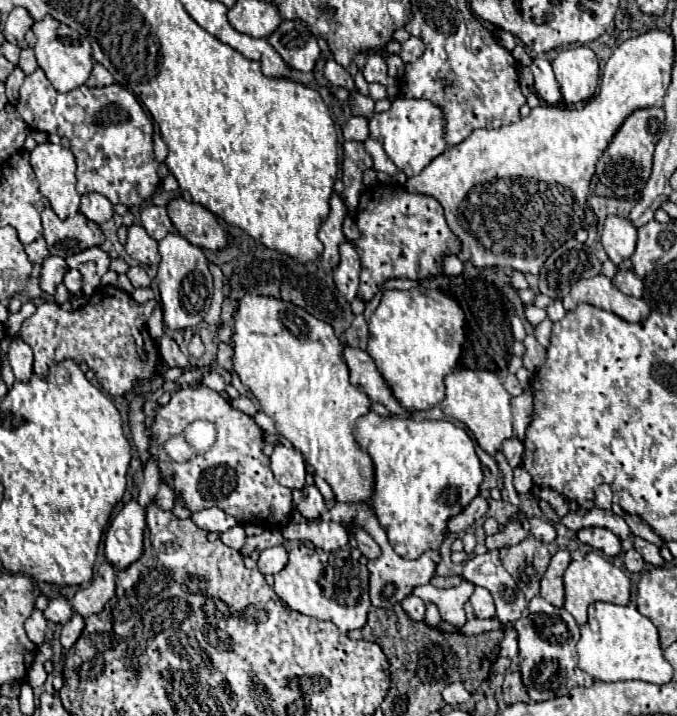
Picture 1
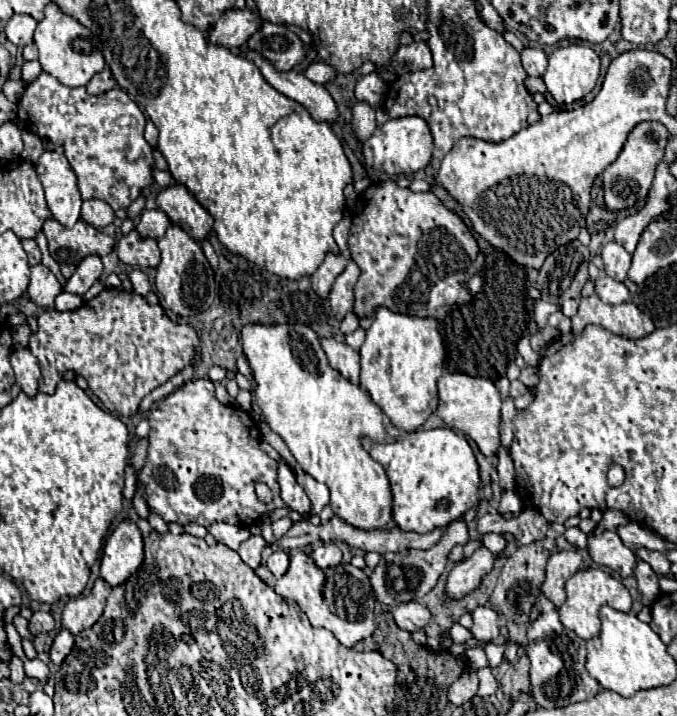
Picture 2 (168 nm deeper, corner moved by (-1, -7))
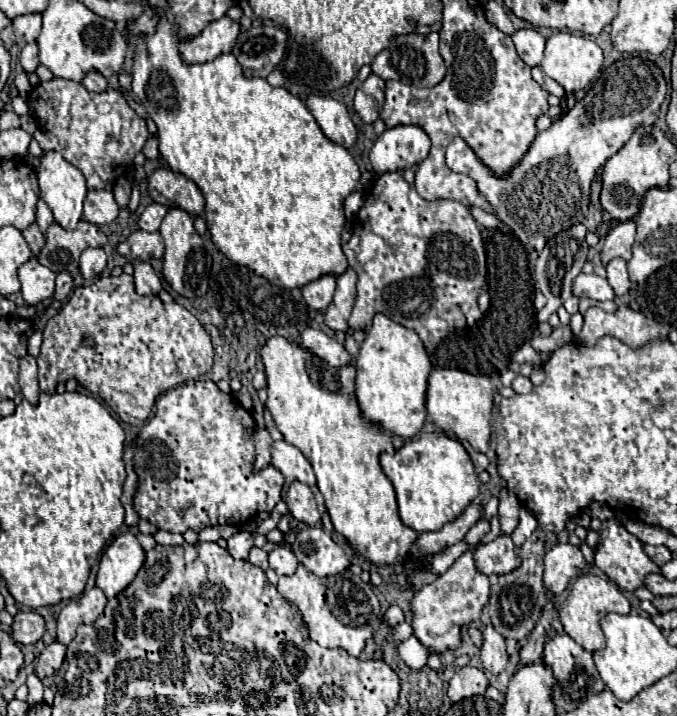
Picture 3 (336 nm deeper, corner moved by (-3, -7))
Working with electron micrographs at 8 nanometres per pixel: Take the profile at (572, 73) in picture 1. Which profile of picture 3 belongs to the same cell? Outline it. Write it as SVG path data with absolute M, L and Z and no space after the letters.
M558 32L546 42L546 52L542 60L542 70L556 80L568 94L584 90L600 74L602 68L602 48L584 36L572 36L570 32Z

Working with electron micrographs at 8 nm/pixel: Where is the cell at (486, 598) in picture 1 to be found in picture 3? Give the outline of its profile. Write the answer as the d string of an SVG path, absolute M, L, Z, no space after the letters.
M492 624L482 628L482 662L492 674L500 674L508 664L504 636Z

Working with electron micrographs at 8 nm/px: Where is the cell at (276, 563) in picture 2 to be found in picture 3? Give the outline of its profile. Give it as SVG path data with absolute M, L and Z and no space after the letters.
M276 546L270 554L268 554L268 562L270 562L270 568L278 574L278 576L290 576L296 566L298 566L298 560L296 556L292 554L290 548L284 548L284 546Z

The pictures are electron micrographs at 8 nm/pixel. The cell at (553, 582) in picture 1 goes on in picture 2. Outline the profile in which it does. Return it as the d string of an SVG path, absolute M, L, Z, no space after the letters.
M562 550L562 552L554 552L548 558L546 564L546 580L542 584L542 592L548 600L552 600L556 606L562 606L566 600L566 592L564 592L564 584L570 576L574 576L574 572L580 570L582 564L582 556L578 550Z

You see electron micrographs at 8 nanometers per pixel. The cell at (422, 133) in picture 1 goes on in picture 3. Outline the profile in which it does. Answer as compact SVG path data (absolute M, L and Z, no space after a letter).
M394 126L384 130L372 150L370 164L376 174L406 170L418 166L430 152L428 134L420 126Z

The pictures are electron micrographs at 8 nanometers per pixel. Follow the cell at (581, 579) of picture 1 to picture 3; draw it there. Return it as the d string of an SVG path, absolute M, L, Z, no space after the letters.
M584 574L584 576L576 578L576 582L572 584L572 590L566 598L566 604L562 604L560 610L558 610L560 622L566 630L566 634L572 636L578 644L582 644L588 652L594 652L594 650L605 647L605 636L599 622L602 616L606 616L608 612L628 614L630 612L630 602L626 600L626 596L622 594L622 590L618 588L616 582L612 582L608 578L594 576L594 574Z

